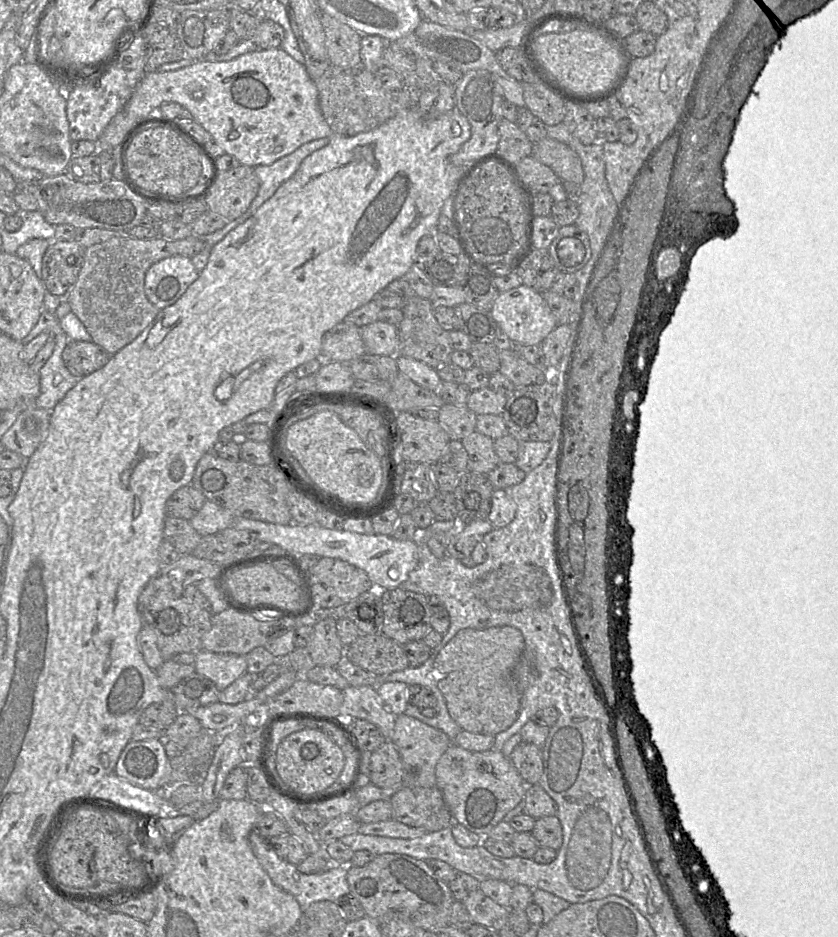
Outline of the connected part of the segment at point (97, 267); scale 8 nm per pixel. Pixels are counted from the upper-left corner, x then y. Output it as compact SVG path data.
M122 236L85 248L84 261L77 280L64 299L69 302L71 311L85 326L91 341L109 355L113 355L132 342L160 311L145 294L147 270L154 263L170 256L182 255L192 258L207 250L208 246L197 236L181 240Z

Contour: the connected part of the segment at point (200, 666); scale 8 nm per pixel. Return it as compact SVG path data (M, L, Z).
M199 650L195 654L195 672L211 680L219 691L224 690L247 672L246 659L242 655L219 654Z

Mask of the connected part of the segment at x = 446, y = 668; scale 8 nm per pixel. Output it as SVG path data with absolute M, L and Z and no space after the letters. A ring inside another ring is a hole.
M511 626L462 629L441 649L434 662L434 680L461 730L495 736L515 722L522 694L512 686L511 674L524 650L521 632Z

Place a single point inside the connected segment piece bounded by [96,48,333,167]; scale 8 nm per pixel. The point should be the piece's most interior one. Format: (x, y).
(261, 106)

